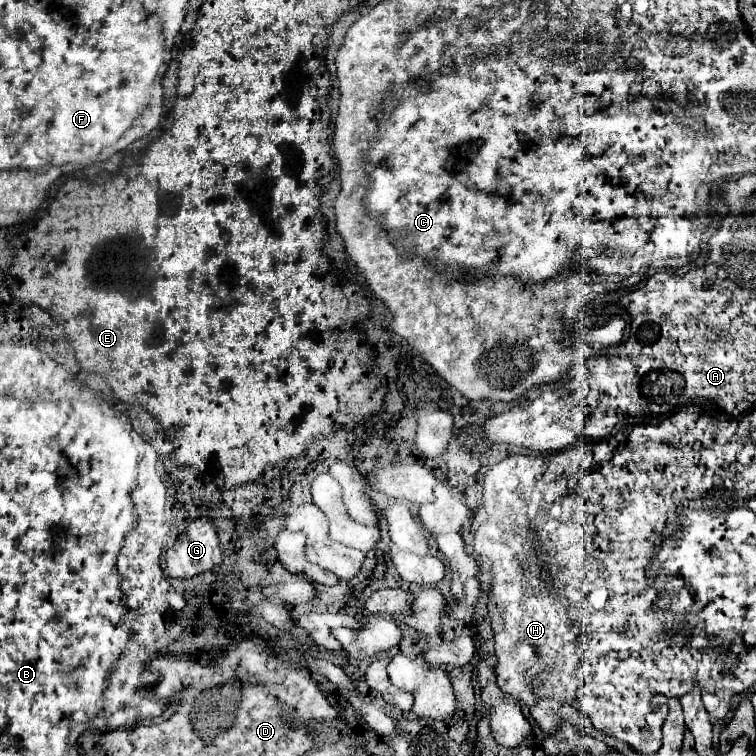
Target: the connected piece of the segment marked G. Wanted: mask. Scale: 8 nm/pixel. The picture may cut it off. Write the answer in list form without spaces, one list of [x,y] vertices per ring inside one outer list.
[[[210,517],[190,519],[184,533],[180,533],[174,545],[166,551],[168,577],[190,579],[220,565],[222,551],[218,545],[220,539]]]

